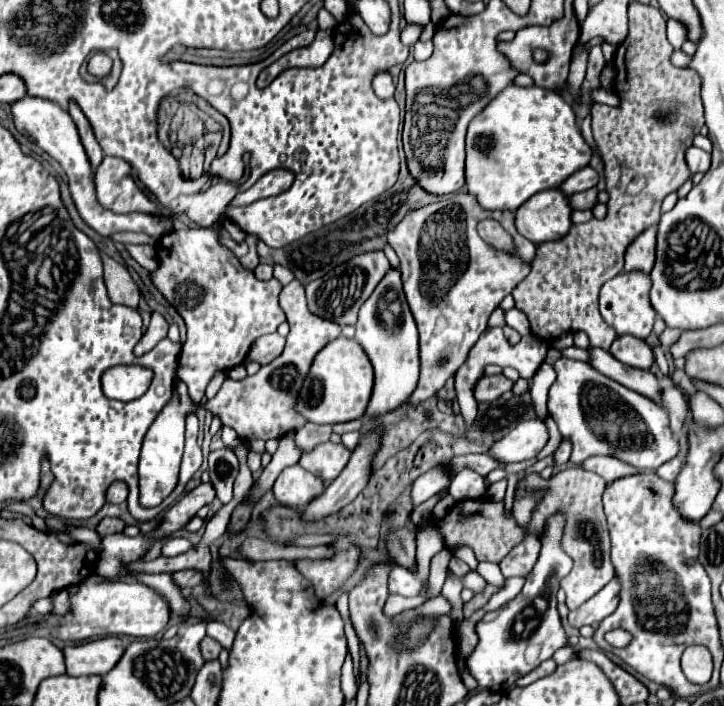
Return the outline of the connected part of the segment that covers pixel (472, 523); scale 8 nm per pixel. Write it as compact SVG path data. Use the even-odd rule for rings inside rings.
M487 497L481 499L467 499L457 503L441 521L435 523L437 529L443 535L447 549L457 549L461 545L469 545L475 551L477 561L491 561L501 563L501 559L517 545L519 539L523 539L523 531L515 525L513 517L505 517L505 505ZM463 515L461 523L457 523L457 517Z

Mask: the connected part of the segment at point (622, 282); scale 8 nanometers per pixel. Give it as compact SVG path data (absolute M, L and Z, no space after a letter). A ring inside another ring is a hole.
M623 271L601 287L599 295L601 315L609 325L615 327L617 335L633 335L639 339L647 339L655 321L655 309L649 303L649 289L651 289L651 279L641 271L629 271L629 273Z

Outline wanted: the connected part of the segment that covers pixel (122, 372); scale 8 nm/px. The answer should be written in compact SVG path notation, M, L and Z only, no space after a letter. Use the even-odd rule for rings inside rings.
M117 365L107 369L107 373L103 373L101 385L105 397L119 401L133 401L149 389L151 379L153 379L153 371L149 367Z

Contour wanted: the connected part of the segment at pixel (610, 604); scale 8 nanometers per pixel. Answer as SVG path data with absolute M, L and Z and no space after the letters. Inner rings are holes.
M615 577L609 581L607 587L603 587L603 591L599 591L595 597L585 601L579 609L571 611L569 623L573 627L583 627L583 625L593 625L593 623L603 621L607 615L611 615L617 609L619 591L621 591L621 583Z

